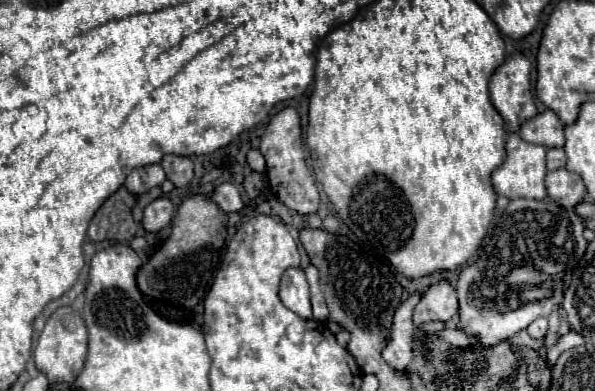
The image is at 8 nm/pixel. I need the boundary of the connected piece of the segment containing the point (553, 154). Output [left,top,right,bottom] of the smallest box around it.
[546,149,566,171]

